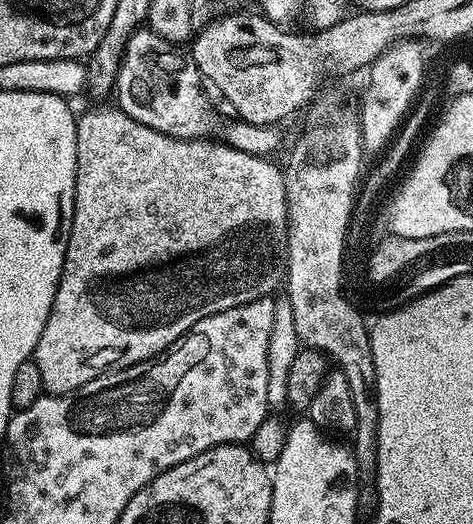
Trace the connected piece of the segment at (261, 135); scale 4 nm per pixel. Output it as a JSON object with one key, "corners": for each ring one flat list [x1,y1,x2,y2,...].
{"corners":[[137,29,128,40,117,75,115,97,119,100,117,104,121,111,137,122,178,140,214,138,245,153,269,154,279,140,280,129,247,123,240,118,223,120,200,86,203,77,193,58,183,51,153,29]]}

